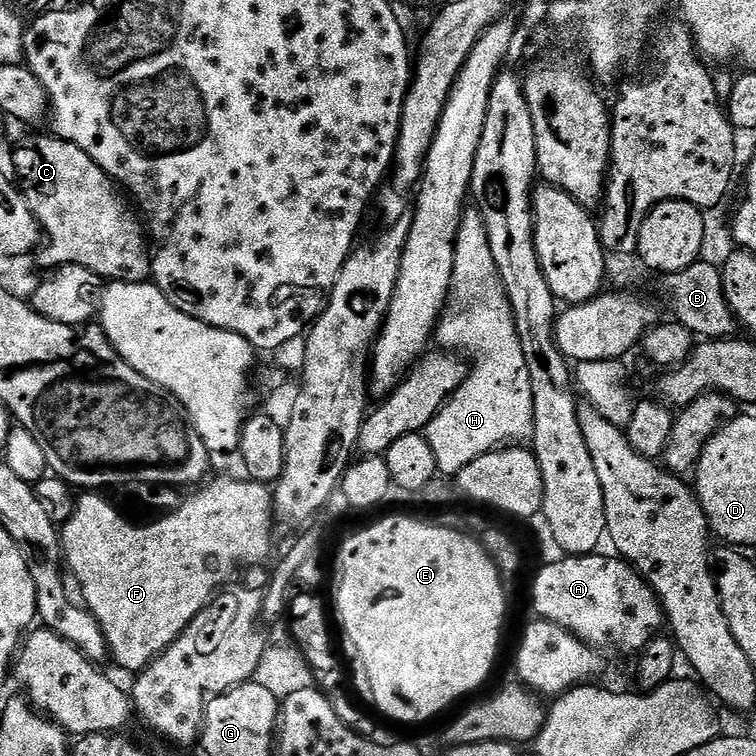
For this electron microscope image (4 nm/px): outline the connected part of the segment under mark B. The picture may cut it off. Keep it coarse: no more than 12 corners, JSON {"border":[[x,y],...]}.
{"border":[[701,258],[660,288],[693,337],[727,340],[738,321],[720,268]]}

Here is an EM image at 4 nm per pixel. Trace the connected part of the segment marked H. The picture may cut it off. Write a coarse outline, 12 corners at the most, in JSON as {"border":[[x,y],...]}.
{"border":[[465,209],[434,336],[472,359],[426,429],[437,473],[531,441],[534,393],[485,223]]}

